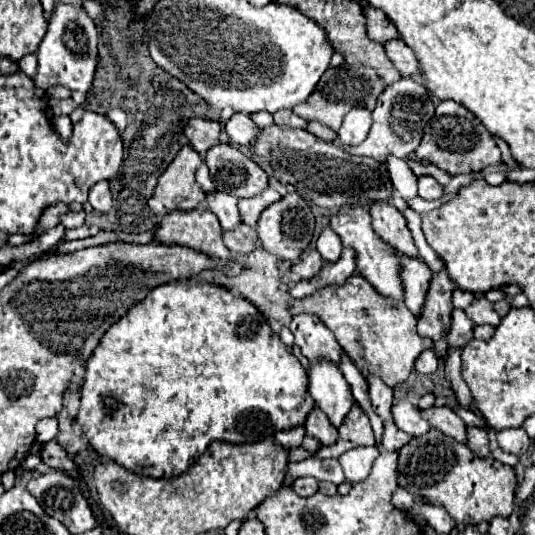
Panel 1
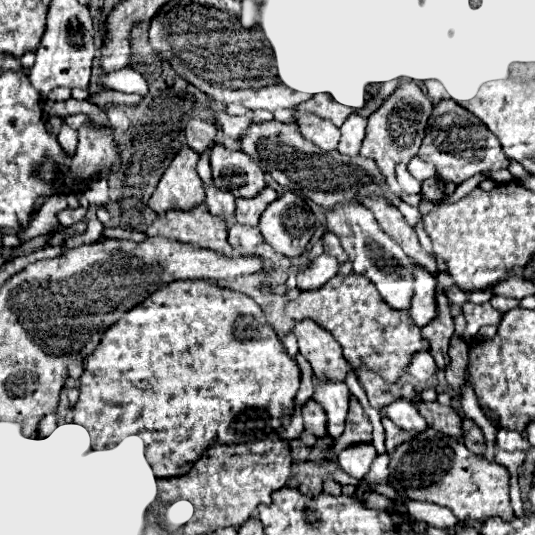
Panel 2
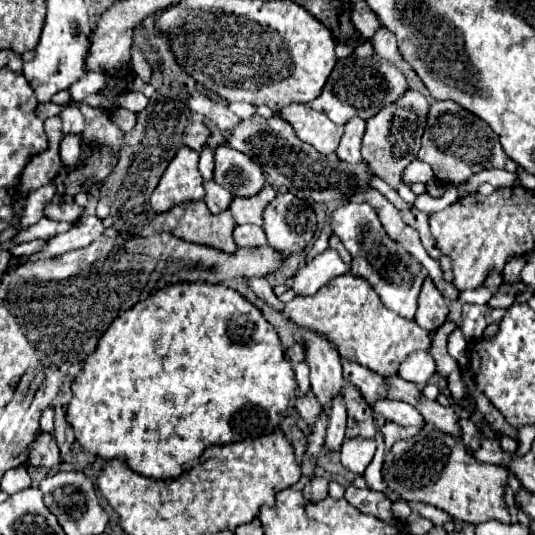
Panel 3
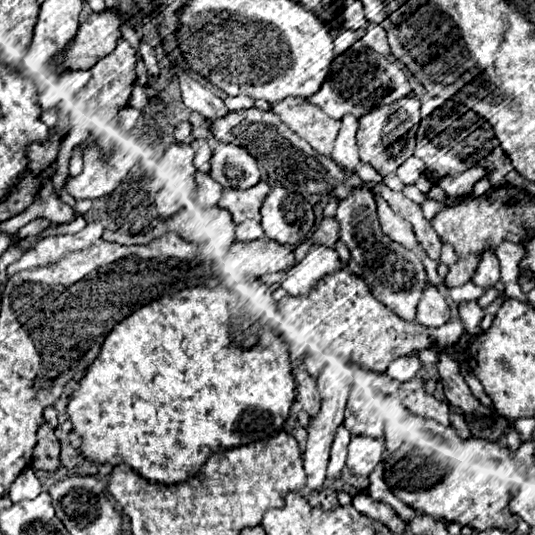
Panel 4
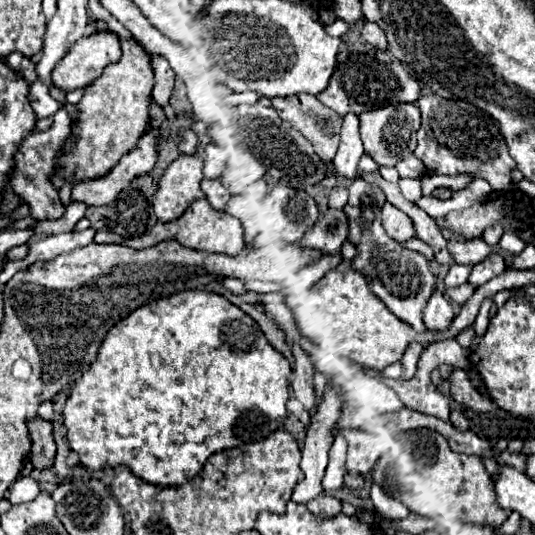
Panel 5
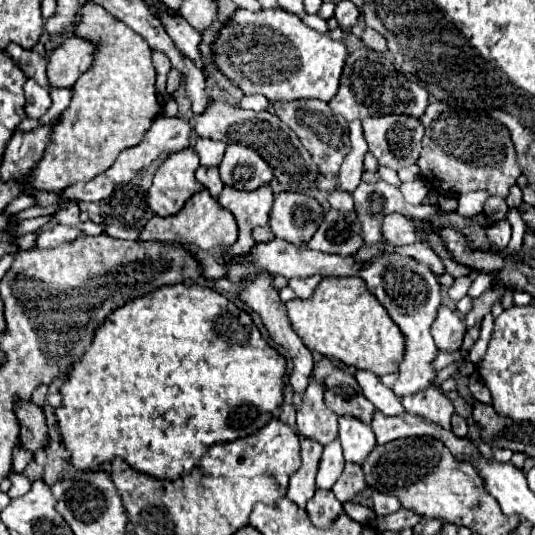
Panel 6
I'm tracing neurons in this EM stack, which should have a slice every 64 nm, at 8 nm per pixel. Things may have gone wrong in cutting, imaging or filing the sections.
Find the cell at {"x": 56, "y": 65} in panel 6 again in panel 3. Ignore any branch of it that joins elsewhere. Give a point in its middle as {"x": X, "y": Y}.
{"x": 110, "y": 44}

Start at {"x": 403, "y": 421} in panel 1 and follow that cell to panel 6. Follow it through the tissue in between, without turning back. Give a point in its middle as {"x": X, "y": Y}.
{"x": 386, "y": 401}

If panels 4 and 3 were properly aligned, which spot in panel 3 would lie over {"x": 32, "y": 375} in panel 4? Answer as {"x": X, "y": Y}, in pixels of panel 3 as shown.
{"x": 27, "y": 371}

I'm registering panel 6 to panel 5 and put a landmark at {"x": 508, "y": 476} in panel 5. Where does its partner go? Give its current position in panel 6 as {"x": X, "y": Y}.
{"x": 512, "y": 483}

